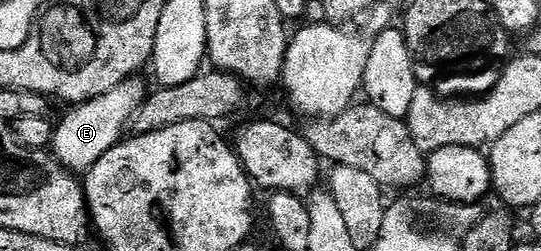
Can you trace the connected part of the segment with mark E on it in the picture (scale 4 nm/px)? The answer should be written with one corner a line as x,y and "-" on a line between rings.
131,78
120,82
120,86
108,90
108,94
100,94
96,98
71,107
67,111
70,113
62,121
57,121
52,141
52,155
69,172
75,174
89,172
92,166
96,166
96,162
100,162
100,158
104,158
108,150
112,150
112,146
116,146
119,140
127,135
134,115
145,103
148,95
145,82
138,79
142,78

